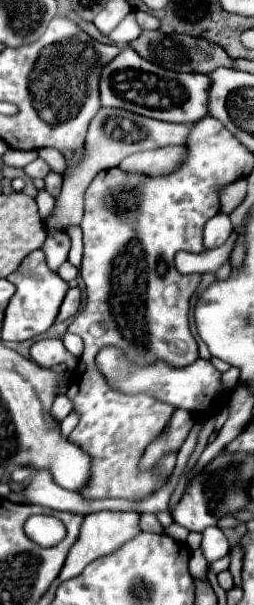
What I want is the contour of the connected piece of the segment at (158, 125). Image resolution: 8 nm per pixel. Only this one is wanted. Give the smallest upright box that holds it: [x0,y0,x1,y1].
[49,109,189,229]

